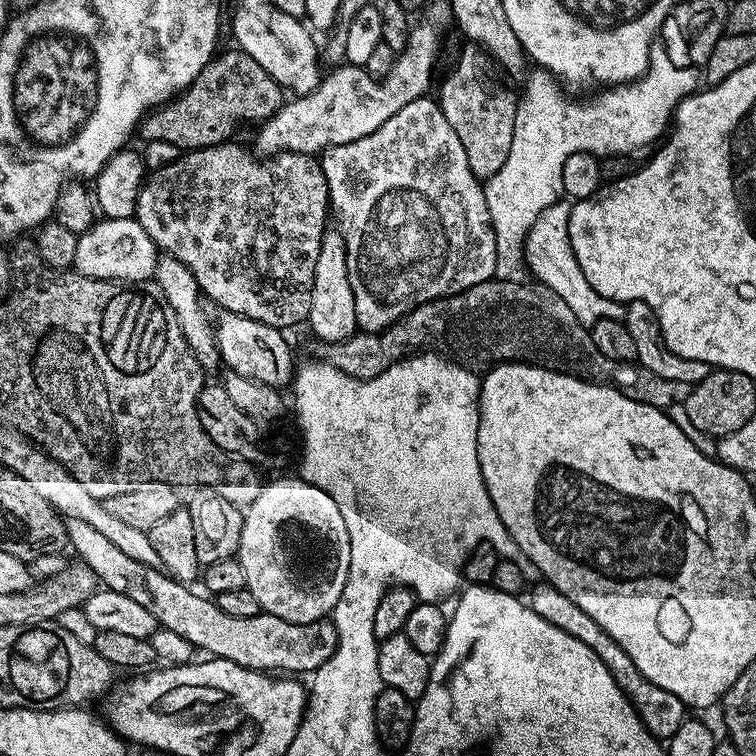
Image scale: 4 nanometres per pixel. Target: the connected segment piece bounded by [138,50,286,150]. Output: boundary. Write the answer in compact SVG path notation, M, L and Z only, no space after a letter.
M239 50L221 51L198 78L179 96L163 107L154 108L138 125L138 136L144 142L169 144L173 150L213 148L233 139L232 131L239 124L259 126L286 102L285 89L250 54Z

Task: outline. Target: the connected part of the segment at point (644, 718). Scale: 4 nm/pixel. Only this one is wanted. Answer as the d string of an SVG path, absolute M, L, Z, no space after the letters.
M541 582L531 585L526 602L530 610L538 614L538 618L546 618L550 626L558 626L558 630L566 630L570 638L578 638L578 642L586 642L586 646L590 646L590 650L594 650L594 654L602 658L602 666L610 670L614 682L618 682L626 698L631 700L638 718L644 723L644 728L650 735L661 742L672 739L678 726L682 726L686 719L686 706L680 701L678 694L670 694L670 690L662 690L662 686L654 686L654 682L650 682L650 678L646 678L646 674L642 674L642 670L638 670L638 666L630 662L630 654L626 654L626 650L622 650L622 646L618 646L618 642L614 642L614 638L610 638L610 634L606 634L606 630L602 630L602 626L598 626L598 622L594 622L590 614L586 614L586 610L570 602L570 598L566 598L566 594L562 594L562 590L558 590L553 584Z

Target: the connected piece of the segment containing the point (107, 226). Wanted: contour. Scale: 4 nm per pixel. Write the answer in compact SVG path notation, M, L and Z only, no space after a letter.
M135 218L97 219L92 227L77 235L76 241L78 250L74 253L74 268L83 276L129 284L148 282L155 277L157 246Z

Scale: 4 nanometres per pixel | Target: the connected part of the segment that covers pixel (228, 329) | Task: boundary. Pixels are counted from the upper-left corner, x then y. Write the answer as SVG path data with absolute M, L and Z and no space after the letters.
M221 311L220 321L215 321L216 348L220 351L223 367L228 372L236 372L242 378L250 378L254 382L262 382L266 386L284 390L294 380L294 364L292 366L292 348L281 329L266 326L262 322L254 322L254 318L239 316L233 312Z

